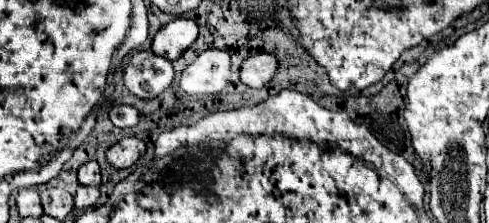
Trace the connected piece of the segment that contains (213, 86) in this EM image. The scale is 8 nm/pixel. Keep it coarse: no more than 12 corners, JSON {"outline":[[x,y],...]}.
{"outline":[[208,49],[182,73],[190,95],[222,93],[232,81],[228,51]]}

